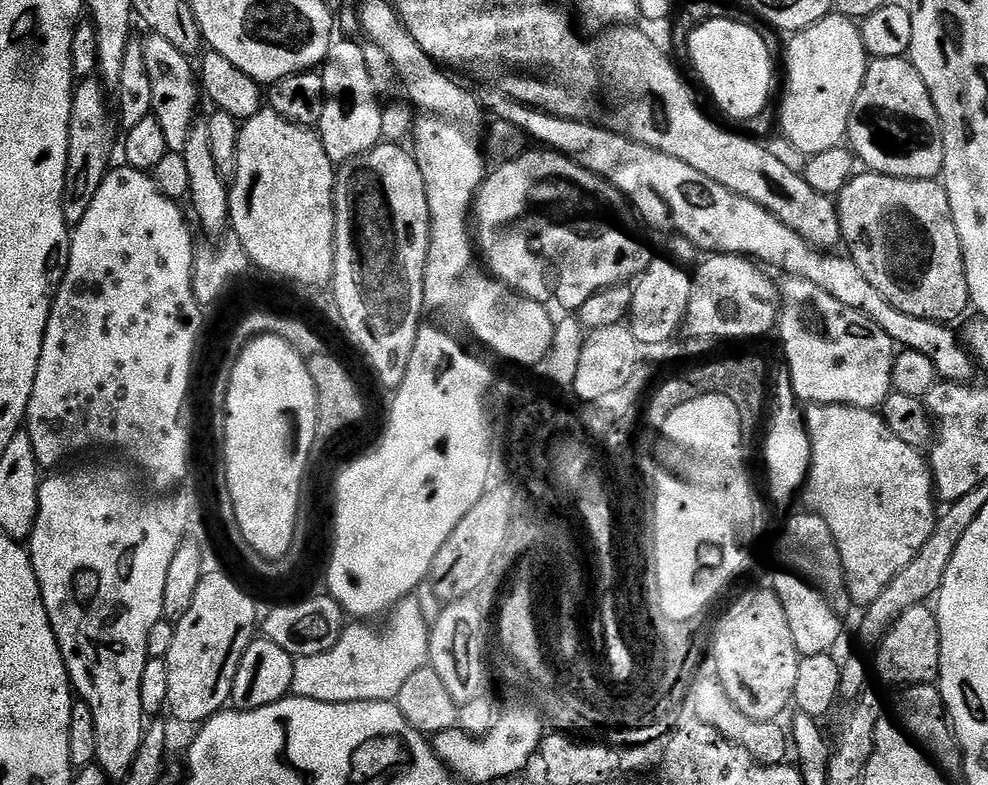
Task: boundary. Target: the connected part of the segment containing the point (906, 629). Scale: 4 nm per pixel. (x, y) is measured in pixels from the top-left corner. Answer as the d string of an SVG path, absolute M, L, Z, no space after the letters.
M919 604L906 610L906 614L894 622L875 652L875 675L877 672L886 683L899 686L935 685L940 678L940 627L935 611L928 604Z

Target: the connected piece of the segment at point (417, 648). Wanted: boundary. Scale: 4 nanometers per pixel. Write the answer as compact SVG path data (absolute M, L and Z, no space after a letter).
M405 598L400 601L399 604L396 605L395 608L391 609L387 613L386 621L388 620L388 625L385 626L384 629L381 630L381 632L375 632L372 628L367 628L367 623L364 622L352 622L347 625L344 629L344 633L342 634L342 638L338 638L338 642L336 645L333 646L330 650L326 650L322 654L314 654L313 656L302 656L299 657L299 659L296 660L296 665L294 666L294 682L292 683L292 692L295 693L297 696L301 696L302 698L306 698L307 700L317 700L318 702L330 702L331 704L345 704L346 702L370 702L371 700L386 700L389 702L395 701L396 695L398 694L398 690L402 690L402 685L408 681L412 677L412 675L415 674L418 670L422 670L427 664L428 664L428 634L430 631L430 625L425 621L424 618L422 618L421 613L421 607L418 606L418 602L414 598Z

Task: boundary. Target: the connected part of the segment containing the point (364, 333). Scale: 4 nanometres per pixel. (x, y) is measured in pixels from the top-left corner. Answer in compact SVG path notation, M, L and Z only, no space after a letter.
M381 142L366 154L345 160L339 165L334 186L334 214L336 215L336 241L334 242L334 270L330 281L330 291L338 300L341 318L339 323L348 331L348 336L360 347L362 355L368 359L376 380L384 388L399 388L402 378L406 378L406 366L410 366L410 354L414 354L414 342L418 338L420 322L424 319L424 271L426 270L426 254L430 242L430 208L426 202L426 186L422 182L422 170L418 170L418 162L411 151L408 152L396 142Z

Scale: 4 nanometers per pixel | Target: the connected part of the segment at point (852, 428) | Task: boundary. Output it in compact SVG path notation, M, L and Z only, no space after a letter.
M813 404L807 409L806 425L811 444L811 464L802 487L804 504L808 507L805 509L811 515L820 516L822 522L826 522L826 526L830 526L830 534L834 538L834 542L838 546L838 554L842 558L844 580L848 584L849 601L853 605L867 606L874 602L874 598L878 598L878 594L882 594L882 590L886 590L886 586L890 586L894 574L898 574L898 570L902 570L902 566L908 565L914 559L914 554L918 554L918 550L922 550L926 538L930 538L930 534L934 530L938 515L938 507L936 508L938 497L932 483L932 470L929 461L921 449L902 442L902 438L898 438L898 434L894 434L894 430L890 430L890 426L886 426L883 415L871 408L852 408L848 404Z

